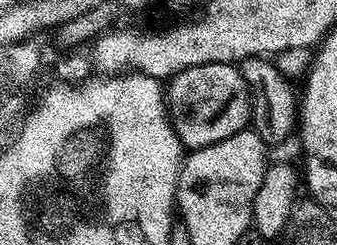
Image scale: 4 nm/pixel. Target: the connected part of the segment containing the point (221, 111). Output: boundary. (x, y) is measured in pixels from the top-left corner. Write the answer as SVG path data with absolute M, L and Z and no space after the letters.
M220 62L187 68L173 75L167 82L167 106L173 131L179 136L182 147L190 151L227 140L225 122L233 118L233 102L251 102L249 86L236 65Z

